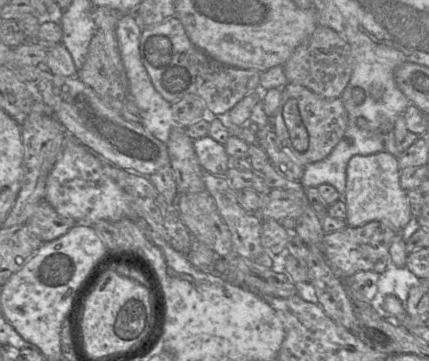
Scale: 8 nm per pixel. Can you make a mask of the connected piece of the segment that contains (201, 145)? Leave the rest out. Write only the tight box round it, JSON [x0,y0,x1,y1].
[193,135,229,177]

